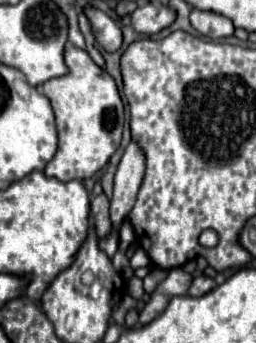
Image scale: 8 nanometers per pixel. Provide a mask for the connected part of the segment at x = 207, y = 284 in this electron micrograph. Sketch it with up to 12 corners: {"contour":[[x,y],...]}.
{"contour":[[206,275],[194,277],[188,295],[212,291],[216,281]]}

